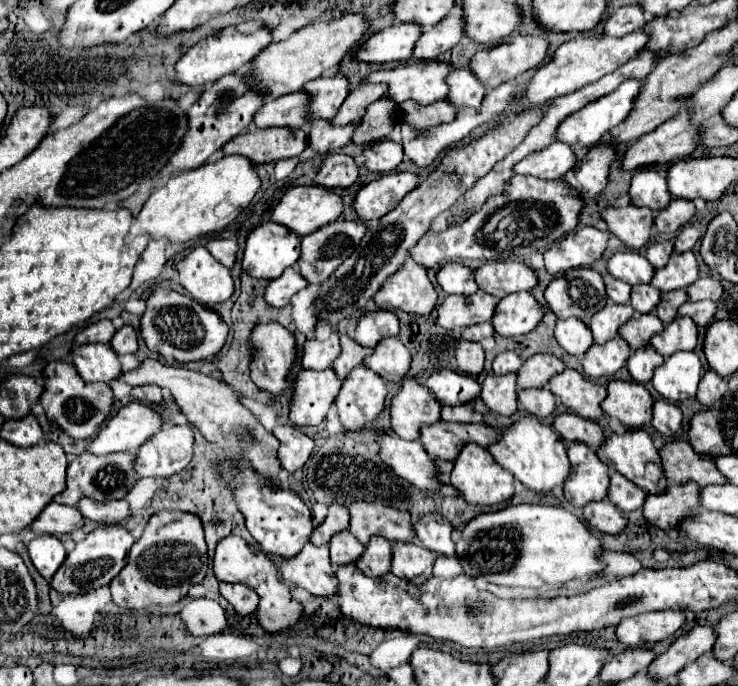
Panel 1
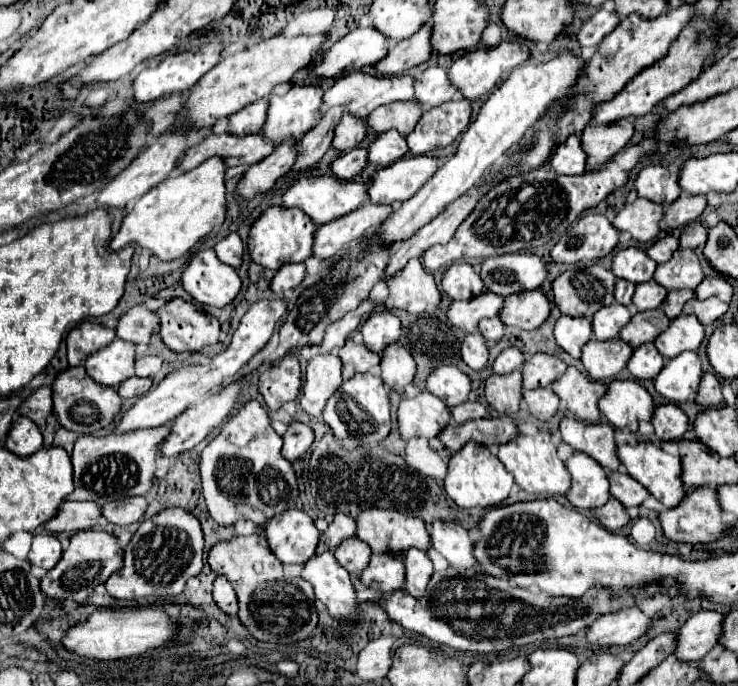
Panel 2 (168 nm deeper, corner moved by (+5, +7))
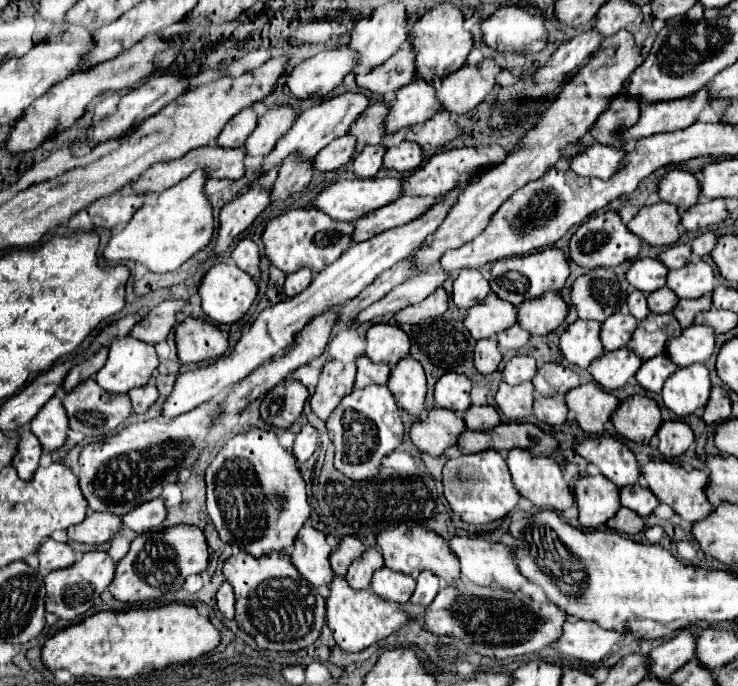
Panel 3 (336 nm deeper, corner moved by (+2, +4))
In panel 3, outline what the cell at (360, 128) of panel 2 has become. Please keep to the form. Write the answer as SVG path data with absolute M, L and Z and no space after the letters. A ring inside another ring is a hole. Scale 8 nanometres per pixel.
M342 136L338 140L334 140L334 144L328 144L326 148L322 148L322 152L318 152L318 156L314 156L312 166L320 172L338 170L340 166L350 162L350 158L354 156L354 150L356 150L354 140L350 140L350 136Z

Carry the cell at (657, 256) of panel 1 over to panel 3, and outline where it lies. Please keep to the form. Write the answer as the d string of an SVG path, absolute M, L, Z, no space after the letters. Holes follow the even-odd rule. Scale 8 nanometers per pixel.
M674 244L662 250L660 260L666 264L666 268L682 268L692 260L692 250L688 244Z

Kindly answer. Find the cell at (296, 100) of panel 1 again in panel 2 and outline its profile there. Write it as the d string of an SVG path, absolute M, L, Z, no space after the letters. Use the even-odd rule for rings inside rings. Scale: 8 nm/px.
M259 99L229 117L229 131L239 135L257 133L263 129L265 121L267 121L267 99Z

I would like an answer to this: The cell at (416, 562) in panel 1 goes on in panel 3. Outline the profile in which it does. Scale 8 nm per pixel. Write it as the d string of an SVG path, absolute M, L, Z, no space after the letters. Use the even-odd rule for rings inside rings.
M422 572L416 580L416 590L410 598L412 604L422 604L422 606L430 606L434 602L438 594L438 578L432 572Z

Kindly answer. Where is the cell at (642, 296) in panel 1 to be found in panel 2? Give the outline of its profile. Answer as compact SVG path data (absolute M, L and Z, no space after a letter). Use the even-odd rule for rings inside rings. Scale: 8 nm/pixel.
M647 281L647 283L639 283L633 295L633 305L639 311L647 311L647 309L657 309L663 299L667 295L667 289L663 289L661 285L657 285L655 281Z

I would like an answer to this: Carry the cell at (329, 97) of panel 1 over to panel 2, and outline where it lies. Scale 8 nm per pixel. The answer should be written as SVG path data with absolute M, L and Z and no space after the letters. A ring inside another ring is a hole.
M293 83L285 95L271 95L267 121L263 125L265 137L275 143L289 137L299 141L307 129L313 129L323 119L323 93L319 85Z

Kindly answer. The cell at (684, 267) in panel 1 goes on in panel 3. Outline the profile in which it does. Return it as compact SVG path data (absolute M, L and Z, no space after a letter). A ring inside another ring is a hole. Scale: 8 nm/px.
M704 260L690 262L686 268L670 270L666 284L678 298L700 298L712 294L716 288L716 278L712 266Z

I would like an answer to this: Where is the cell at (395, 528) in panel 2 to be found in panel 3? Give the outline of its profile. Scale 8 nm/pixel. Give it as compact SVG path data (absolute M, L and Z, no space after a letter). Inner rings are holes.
M398 526L398 528L388 528L386 532L378 534L376 544L382 550L384 556L384 564L390 570L402 572L406 576L418 578L418 574L422 570L430 570L434 572L438 578L446 580L448 586L454 586L456 580L460 578L460 566L458 566L458 558L456 554L448 548L448 544L444 542L444 538L440 538L436 532L422 528L422 526Z

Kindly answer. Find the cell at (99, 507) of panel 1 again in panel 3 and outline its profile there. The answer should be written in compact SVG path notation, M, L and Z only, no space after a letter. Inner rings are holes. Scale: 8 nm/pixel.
M156 498L138 506L134 512L128 512L122 520L124 520L124 526L134 532L150 532L160 528L162 522L166 520L164 498Z

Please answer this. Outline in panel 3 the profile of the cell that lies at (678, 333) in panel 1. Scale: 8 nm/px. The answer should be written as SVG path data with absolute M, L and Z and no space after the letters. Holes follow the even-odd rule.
M694 324L682 332L682 336L670 340L668 356L680 368L690 366L694 362L706 362L716 348L714 330L704 324Z

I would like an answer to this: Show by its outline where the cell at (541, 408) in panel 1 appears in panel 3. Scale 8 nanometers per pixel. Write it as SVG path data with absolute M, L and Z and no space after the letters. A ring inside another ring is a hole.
M536 396L534 400L534 416L550 426L558 426L564 424L568 418L568 406L564 400L558 398L544 398L544 396Z

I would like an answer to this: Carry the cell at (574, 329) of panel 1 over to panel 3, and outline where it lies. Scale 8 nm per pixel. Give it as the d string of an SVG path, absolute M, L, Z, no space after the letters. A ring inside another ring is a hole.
M576 320L560 336L560 348L570 364L578 368L588 368L604 354L600 342L600 322Z

